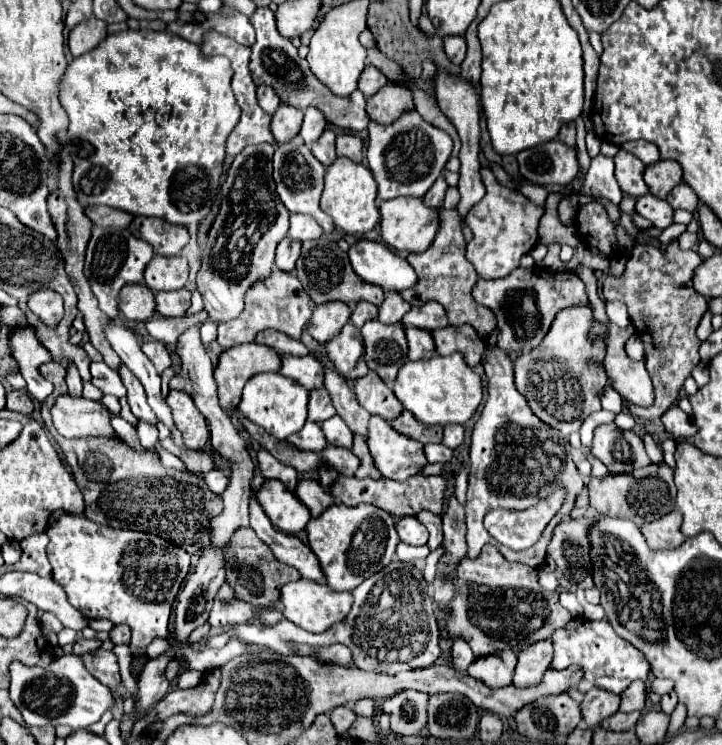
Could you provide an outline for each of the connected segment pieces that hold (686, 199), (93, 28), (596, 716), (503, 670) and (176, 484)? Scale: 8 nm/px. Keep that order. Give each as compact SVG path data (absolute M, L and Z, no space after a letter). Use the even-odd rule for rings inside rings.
M686 183L676 185L676 187L670 191L670 195L668 195L666 201L668 201L674 209L686 209L686 211L696 211L696 207L698 207L698 203L700 203L700 199L696 197L696 193L694 193Z
M90 17L90 19L82 21L80 25L76 25L70 31L70 37L68 37L70 53L74 57L80 57L80 55L92 51L94 47L98 47L98 43L104 39L102 37L102 27L104 27L104 37L106 37L106 21Z
M598 687L590 689L584 697L584 701L580 703L582 717L590 729L598 727L596 723L602 723L606 717L614 715L618 711L618 707L620 707L620 695L610 693L606 689L598 689Z
M494 653L490 657L478 657L474 663L470 663L466 671L470 677L482 681L484 685L500 689L512 683L514 667L516 667L514 653Z
M42 409L42 419L62 449L74 481L84 495L84 515L90 521L154 533L196 557L210 545L210 519L220 515L220 495L208 489L200 473L164 467L154 449L136 451L124 441L102 441L100 437L66 441L54 429L46 409ZM136 477L138 481L132 481Z

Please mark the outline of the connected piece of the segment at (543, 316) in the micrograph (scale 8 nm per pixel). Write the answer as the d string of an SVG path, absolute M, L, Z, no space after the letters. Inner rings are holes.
M540 267L516 269L514 273L502 279L480 279L472 297L478 305L488 307L498 319L498 347L510 353L528 353L538 347L544 335L548 333L556 313L566 307L590 307L586 287L574 271L550 273Z

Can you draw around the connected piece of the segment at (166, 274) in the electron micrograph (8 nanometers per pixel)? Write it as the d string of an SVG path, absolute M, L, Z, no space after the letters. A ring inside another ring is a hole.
M154 255L144 269L144 283L154 291L174 291L188 283L188 263L184 257Z

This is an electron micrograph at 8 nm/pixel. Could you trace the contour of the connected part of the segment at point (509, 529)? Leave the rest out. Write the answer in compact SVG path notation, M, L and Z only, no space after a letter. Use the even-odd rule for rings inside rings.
M558 489L550 497L538 501L536 505L524 511L508 511L508 509L492 509L484 517L484 525L488 533L502 545L522 551L532 547L550 519L560 511L566 499L566 491Z

